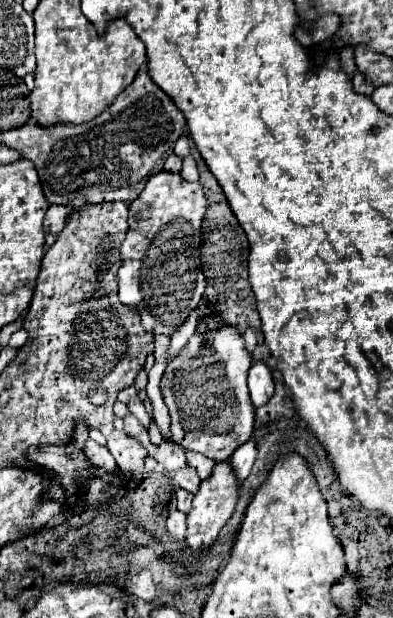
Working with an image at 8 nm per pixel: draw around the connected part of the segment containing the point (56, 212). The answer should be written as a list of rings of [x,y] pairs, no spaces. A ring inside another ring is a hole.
[[[49,206],[45,222],[43,222],[43,230],[47,234],[57,236],[63,230],[63,226],[65,226],[67,214],[69,214],[69,208],[65,208],[65,206]]]

